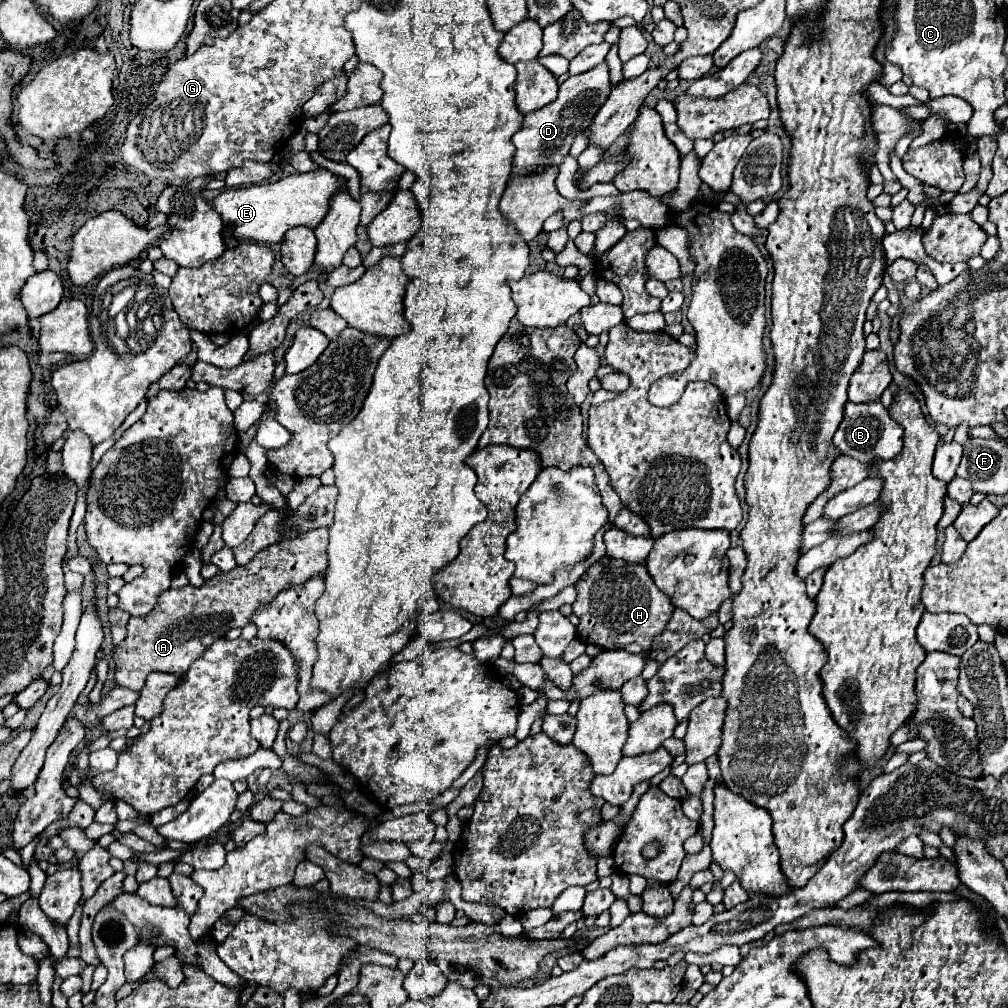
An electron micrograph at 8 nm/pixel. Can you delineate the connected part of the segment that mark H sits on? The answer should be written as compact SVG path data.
M611 560L609 568L591 568L589 574L575 584L575 588L577 600L573 602L573 614L579 618L577 636L583 644L591 642L605 650L637 642L647 652L653 640L665 632L675 610L671 600L659 592L643 564Z

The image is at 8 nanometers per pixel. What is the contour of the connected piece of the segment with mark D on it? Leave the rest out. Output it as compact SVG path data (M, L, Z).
M599 64L597 68L569 76L563 84L559 84L559 96L555 102L539 108L537 112L529 112L523 118L521 130L515 132L515 158L513 158L513 170L511 176L525 176L527 172L539 172L539 168L549 166L561 166L565 156L569 154L569 148L577 134L581 134L595 118L601 104L607 100L611 92L609 82L609 68L605 64Z

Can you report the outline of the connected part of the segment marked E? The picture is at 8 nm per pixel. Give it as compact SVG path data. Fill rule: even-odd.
M313 170L305 174L293 174L281 178L271 184L253 184L247 188L231 188L223 190L215 200L211 200L211 208L221 214L225 228L231 238L251 240L259 244L275 244L281 242L285 232L295 226L315 228L327 214L331 196L339 190L339 178L329 170Z

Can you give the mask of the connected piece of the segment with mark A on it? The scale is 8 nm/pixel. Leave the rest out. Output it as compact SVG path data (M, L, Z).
M317 528L317 530L311 530L305 536L299 536L295 540L273 544L273 546L261 550L249 564L237 566L231 572L219 572L215 578L207 580L201 588L187 584L183 588L165 590L159 596L151 614L147 614L143 618L133 616L129 620L127 640L121 646L115 646L115 664L117 664L115 682L117 682L117 686L140 691L147 676L155 670L183 674L189 668L189 664L195 658L199 658L217 638L225 636L225 632L231 628L247 626L253 612L263 608L263 604L267 604L267 600L273 600L281 590L303 584L303 582L311 580L311 576L323 576L325 568L327 568L327 542L329 542L327 528Z

